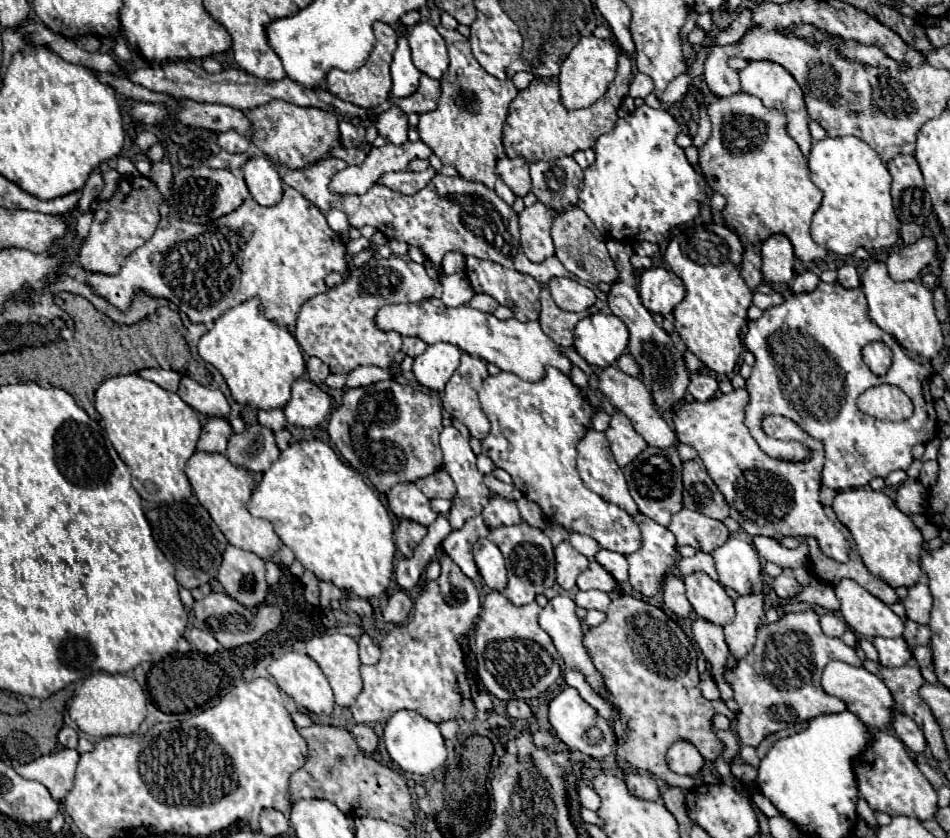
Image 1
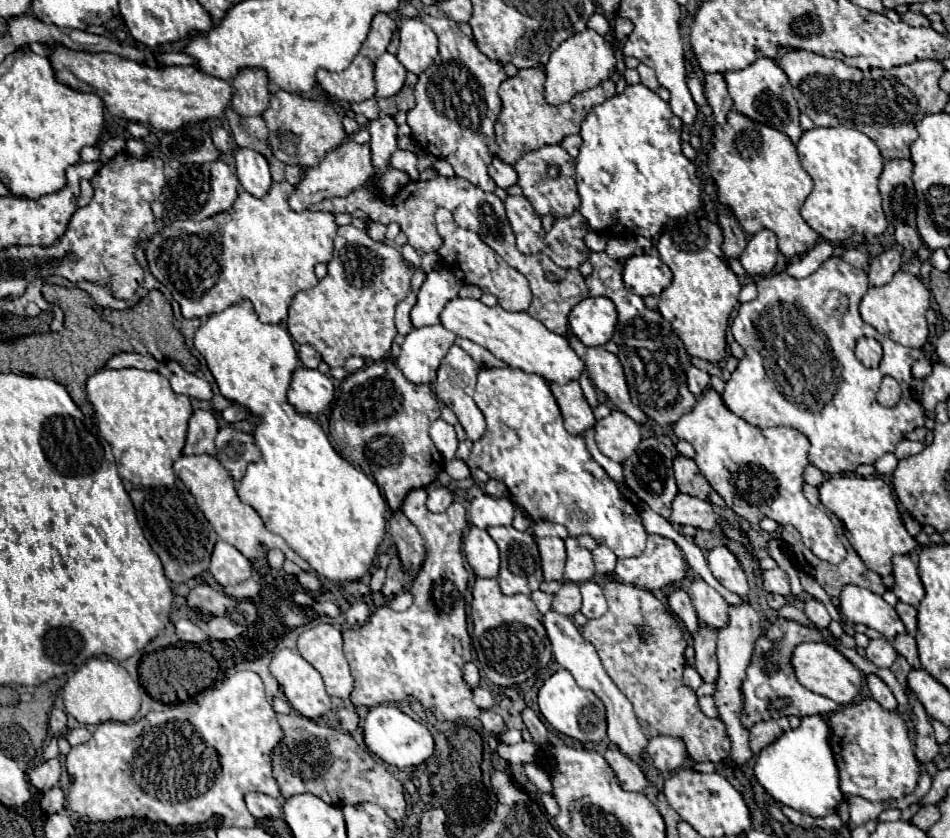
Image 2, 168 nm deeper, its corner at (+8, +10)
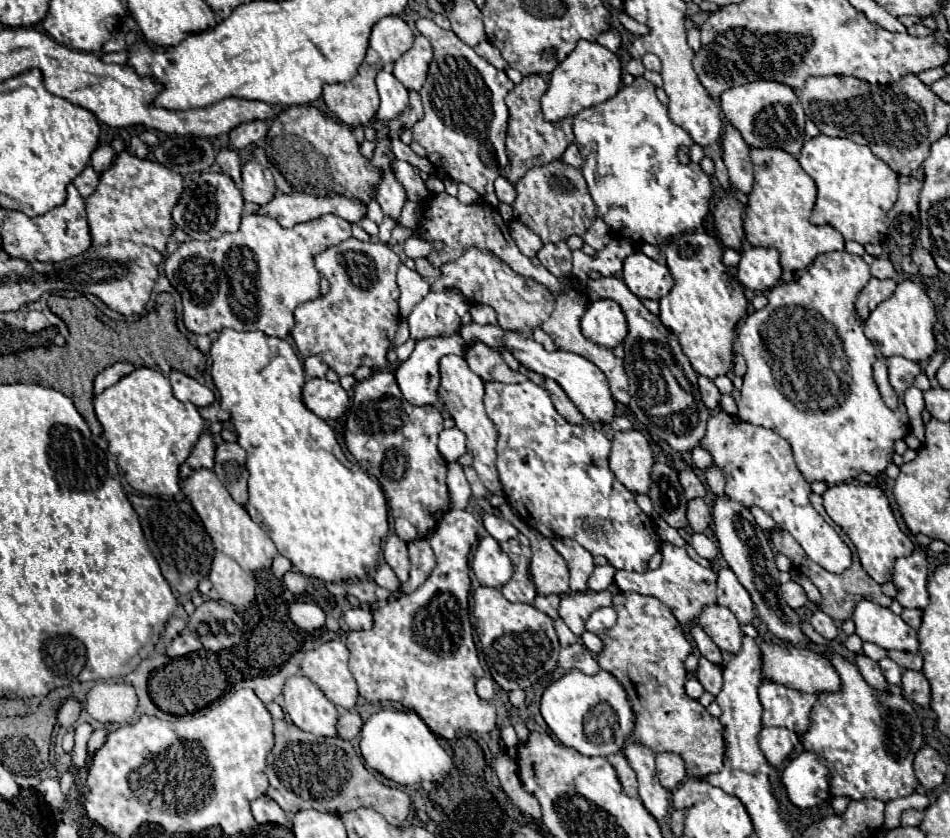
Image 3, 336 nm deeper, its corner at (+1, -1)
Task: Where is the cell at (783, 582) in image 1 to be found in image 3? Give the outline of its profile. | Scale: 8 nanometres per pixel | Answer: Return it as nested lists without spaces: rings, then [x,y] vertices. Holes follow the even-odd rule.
[[[789,580],[787,584],[781,584],[781,592],[783,592],[783,600],[785,600],[793,610],[797,610],[797,608],[801,608],[801,606],[807,604],[807,594],[805,594],[805,590],[803,590],[797,582],[793,582],[793,580]]]

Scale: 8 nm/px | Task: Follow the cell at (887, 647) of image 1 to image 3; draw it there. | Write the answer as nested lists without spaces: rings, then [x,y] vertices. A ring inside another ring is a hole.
[[[883,658],[883,660],[879,660],[879,666],[881,666],[881,672],[891,686],[901,686],[903,668],[897,662],[893,662],[891,658]]]

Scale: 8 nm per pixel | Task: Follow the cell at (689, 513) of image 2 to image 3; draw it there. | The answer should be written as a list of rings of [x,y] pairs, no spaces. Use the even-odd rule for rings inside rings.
[[[695,498],[687,506],[687,520],[693,532],[705,532],[713,520],[711,508],[705,504],[703,498]]]

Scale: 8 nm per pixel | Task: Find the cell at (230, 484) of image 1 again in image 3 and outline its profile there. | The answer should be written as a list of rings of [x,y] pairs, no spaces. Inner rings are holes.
[[[207,468],[193,470],[183,480],[183,492],[191,500],[193,508],[197,510],[205,530],[213,538],[213,544],[215,544],[215,548],[219,552],[225,552],[227,556],[231,556],[245,570],[255,572],[255,570],[271,566],[273,558],[277,556],[277,548],[275,548],[273,540],[269,538],[269,534],[259,524],[255,524],[251,520],[247,510],[231,498],[231,494],[219,482],[219,478],[217,478],[217,474],[213,470],[207,470]]]

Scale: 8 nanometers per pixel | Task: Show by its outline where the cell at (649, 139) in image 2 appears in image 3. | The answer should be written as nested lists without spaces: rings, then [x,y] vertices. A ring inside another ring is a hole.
[[[635,78],[631,86],[623,86],[611,100],[585,108],[573,122],[575,144],[583,158],[583,176],[589,194],[595,202],[597,216],[611,228],[613,234],[633,240],[635,244],[661,244],[663,240],[695,230],[709,214],[711,180],[699,164],[681,164],[677,152],[681,146],[693,146],[691,136],[671,122],[667,108],[657,100],[655,86],[645,78]]]

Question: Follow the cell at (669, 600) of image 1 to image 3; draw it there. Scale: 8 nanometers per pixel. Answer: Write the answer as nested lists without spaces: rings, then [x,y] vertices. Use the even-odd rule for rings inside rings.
[[[691,624],[691,636],[697,644],[697,650],[701,652],[701,656],[705,656],[707,660],[711,662],[719,662],[719,666],[723,664],[723,658],[721,658],[721,650],[715,646],[715,642],[707,636],[707,632],[699,626],[699,624]]]

